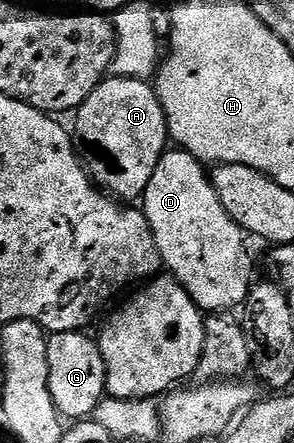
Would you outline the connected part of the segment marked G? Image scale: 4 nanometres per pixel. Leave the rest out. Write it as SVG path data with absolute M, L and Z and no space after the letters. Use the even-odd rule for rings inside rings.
M83 331L53 332L48 336L46 362L48 363L48 385L50 398L57 413L75 422L91 417L106 396L106 370L102 362L99 343Z

